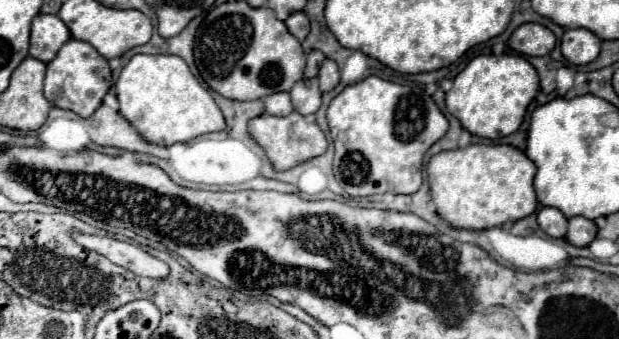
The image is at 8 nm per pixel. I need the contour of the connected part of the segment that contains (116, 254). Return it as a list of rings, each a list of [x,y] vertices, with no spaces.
[[[73,232],[71,236],[79,246],[109,258],[113,264],[123,266],[137,276],[163,278],[169,274],[169,266],[165,262],[151,256],[137,244],[121,242],[111,236],[93,236],[93,234],[77,234],[77,232]]]

